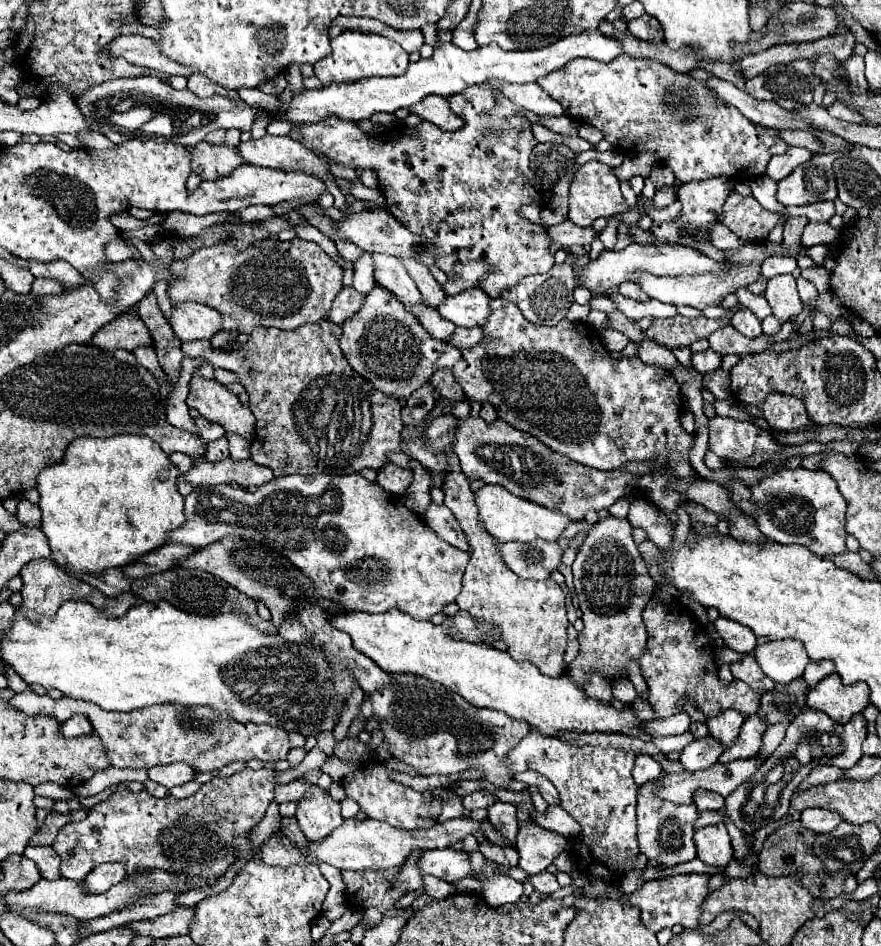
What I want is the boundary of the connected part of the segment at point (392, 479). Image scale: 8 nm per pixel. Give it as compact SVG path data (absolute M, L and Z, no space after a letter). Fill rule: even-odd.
M386 464L386 466L382 466L382 468L378 470L376 482L378 482L386 492L400 496L400 494L404 494L404 492L408 490L412 478L414 478L412 470L400 468L400 466L396 466L396 464Z

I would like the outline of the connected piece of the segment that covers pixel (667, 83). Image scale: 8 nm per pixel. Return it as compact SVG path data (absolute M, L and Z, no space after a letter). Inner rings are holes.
M622 54L614 62L594 62L590 58L578 58L564 68L546 74L538 84L562 104L566 116L578 124L596 126L616 152L654 152L662 166L670 166L680 184L706 180L716 176L728 176L732 180L752 180L766 172L766 164L774 154L784 154L788 144L778 136L778 130L754 126L738 110L718 102L714 92L706 88L702 80L694 80L688 74L678 74L666 64L650 58L630 58Z

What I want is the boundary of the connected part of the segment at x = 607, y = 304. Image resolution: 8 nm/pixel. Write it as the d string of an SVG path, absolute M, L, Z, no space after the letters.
M598 296L598 298L592 298L590 308L594 308L594 310L604 310L606 314L610 314L610 312L616 310L616 304L612 302L610 296Z

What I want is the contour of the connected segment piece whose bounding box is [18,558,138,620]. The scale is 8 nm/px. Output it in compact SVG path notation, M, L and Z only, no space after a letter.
M40 558L40 560L32 560L28 562L22 570L20 570L20 576L22 576L22 606L18 608L18 612L24 612L30 620L38 620L42 614L46 616L54 616L56 610L62 606L62 602L68 602L68 600L82 600L82 602L90 602L92 606L96 606L98 610L102 612L108 612L112 616L124 616L136 602L138 602L138 596L134 596L132 592L122 592L114 598L102 594L100 590L94 590L94 586L82 582L80 578L70 578L66 572L62 572L50 558Z

